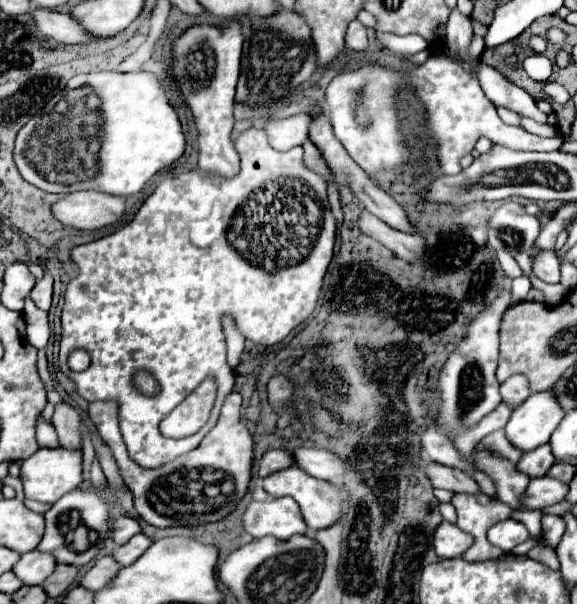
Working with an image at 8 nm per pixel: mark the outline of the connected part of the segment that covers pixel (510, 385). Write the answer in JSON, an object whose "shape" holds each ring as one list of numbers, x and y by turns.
{"shape":[[512,375,508,377,502,385,500,385,500,393,502,393,502,401,510,403,510,405,520,405,532,391,530,391,530,383,524,375]]}

